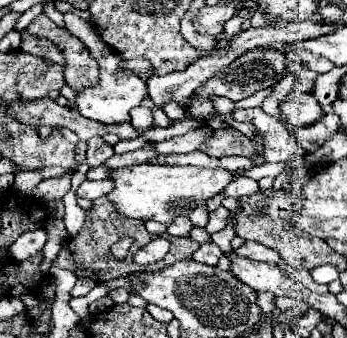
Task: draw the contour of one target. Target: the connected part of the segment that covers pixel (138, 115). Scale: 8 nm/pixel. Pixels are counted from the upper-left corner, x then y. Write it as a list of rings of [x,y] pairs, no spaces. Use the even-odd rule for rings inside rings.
[[[136,107],[132,111],[134,111],[132,113],[132,125],[134,125],[134,129],[146,131],[146,129],[150,129],[154,125],[154,115],[152,115],[152,111],[148,107]]]

